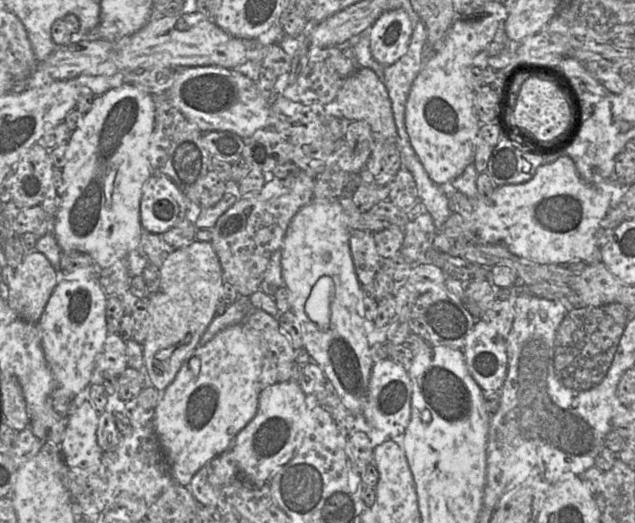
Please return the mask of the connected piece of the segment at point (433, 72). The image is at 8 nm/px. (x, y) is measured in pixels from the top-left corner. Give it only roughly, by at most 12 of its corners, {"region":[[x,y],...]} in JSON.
{"region":[[493,16],[454,21],[405,105],[428,176],[449,186],[473,164],[481,123],[468,82]]}

